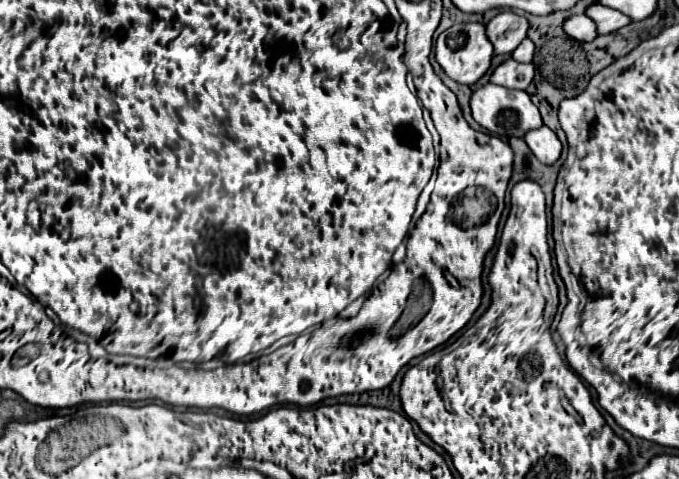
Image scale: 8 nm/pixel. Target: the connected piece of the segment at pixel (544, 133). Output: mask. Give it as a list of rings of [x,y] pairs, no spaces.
[[[545,125],[529,131],[525,135],[525,143],[533,151],[533,155],[545,165],[553,165],[561,157],[561,141],[551,129],[545,129]]]

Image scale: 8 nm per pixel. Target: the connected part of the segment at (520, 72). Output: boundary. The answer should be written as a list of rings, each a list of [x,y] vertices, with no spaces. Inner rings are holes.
[[[507,59],[493,71],[491,83],[511,87],[511,89],[527,89],[533,77],[535,77],[533,63],[519,63],[515,59]]]

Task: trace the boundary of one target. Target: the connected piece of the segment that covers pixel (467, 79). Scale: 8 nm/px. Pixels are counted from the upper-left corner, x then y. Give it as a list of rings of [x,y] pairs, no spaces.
[[[461,23],[445,29],[435,43],[435,59],[443,67],[443,71],[457,83],[475,85],[491,67],[493,45],[485,35],[483,23]]]

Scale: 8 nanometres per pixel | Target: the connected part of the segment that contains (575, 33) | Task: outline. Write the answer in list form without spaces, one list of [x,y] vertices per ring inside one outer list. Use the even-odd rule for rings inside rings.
[[[573,15],[571,19],[565,21],[563,29],[569,37],[573,37],[577,41],[593,41],[597,37],[595,21],[589,19],[587,15]]]

